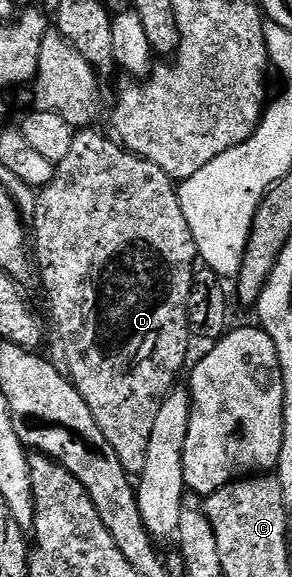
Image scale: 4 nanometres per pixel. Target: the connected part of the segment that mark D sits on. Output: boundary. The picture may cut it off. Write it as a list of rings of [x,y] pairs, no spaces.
[[[84,128],[84,129],[81,129],[81,130],[80,130],[80,131],[79,131],[79,133],[77,133],[77,134],[76,134],[76,135],[75,135],[75,137],[73,137],[73,139],[72,139],[72,143],[71,143],[71,144],[70,144],[70,152],[66,152],[66,156],[65,156],[65,157],[64,157],[64,158],[63,158],[63,159],[62,159],[62,160],[61,160],[61,161],[60,161],[60,163],[59,163],[59,164],[58,164],[58,165],[57,165],[57,166],[56,166],[56,175],[55,175],[55,176],[54,176],[54,177],[53,177],[53,178],[52,178],[52,179],[51,179],[51,180],[50,180],[50,184],[46,184],[46,185],[45,185],[45,186],[44,186],[44,187],[42,187],[42,189],[41,189],[41,190],[40,190],[40,191],[39,191],[39,193],[37,193],[37,195],[36,195],[36,211],[34,211],[34,212],[33,212],[33,214],[32,214],[32,216],[31,216],[31,217],[30,217],[30,230],[31,230],[31,233],[32,233],[32,234],[33,234],[33,235],[34,235],[34,262],[35,262],[35,265],[36,265],[36,266],[37,266],[37,267],[39,267],[39,269],[40,269],[40,266],[41,266],[41,268],[42,268],[42,269],[44,269],[44,290],[45,290],[45,292],[46,292],[46,293],[48,293],[48,310],[49,310],[49,312],[50,312],[50,313],[52,313],[52,322],[53,322],[53,324],[54,324],[54,325],[56,325],[56,334],[57,334],[57,336],[58,336],[58,337],[60,337],[60,342],[61,342],[61,344],[62,344],[62,345],[64,345],[64,362],[65,362],[65,363],[64,363],[64,362],[63,362],[63,365],[64,365],[64,366],[65,366],[65,367],[66,367],[66,373],[67,373],[67,375],[68,375],[68,377],[69,377],[69,378],[71,378],[71,380],[72,380],[72,382],[73,382],[73,384],[75,384],[75,385],[76,385],[76,391],[78,391],[78,392],[79,392],[79,393],[80,393],[80,394],[81,394],[81,395],[82,395],[82,397],[84,397],[84,399],[85,399],[85,400],[86,400],[86,404],[87,404],[87,405],[88,405],[88,407],[89,407],[89,408],[90,408],[90,412],[91,412],[91,413],[92,413],[92,415],[93,415],[93,416],[94,416],[94,420],[95,420],[95,421],[96,421],[96,423],[97,423],[97,424],[98,424],[98,428],[102,428],[102,436],[106,436],[106,440],[107,440],[107,441],[108,441],[108,443],[109,443],[109,444],[110,444],[110,448],[114,448],[114,452],[118,452],[118,460],[119,460],[119,461],[120,461],[120,463],[121,463],[121,464],[122,464],[122,468],[123,468],[123,469],[124,469],[124,471],[125,471],[125,472],[127,472],[127,474],[128,474],[128,475],[129,475],[129,476],[138,476],[138,475],[140,475],[140,473],[142,473],[142,471],[143,471],[143,470],[144,470],[144,469],[145,469],[145,468],[146,468],[146,448],[150,448],[150,432],[154,432],[154,419],[155,419],[155,418],[157,418],[157,416],[158,416],[158,408],[162,408],[162,404],[163,404],[163,403],[164,403],[164,402],[165,402],[165,400],[167,400],[167,399],[168,399],[168,395],[169,395],[169,394],[171,394],[171,393],[172,393],[172,391],[173,391],[173,389],[174,389],[174,387],[175,387],[175,386],[176,386],[176,385],[177,385],[177,382],[176,382],[176,377],[178,377],[178,376],[179,376],[179,374],[180,374],[180,369],[182,369],[182,368],[183,368],[183,366],[184,366],[184,361],[186,361],[186,360],[187,360],[187,358],[188,358],[188,338],[189,338],[189,339],[190,339],[190,331],[189,331],[189,328],[188,328],[188,301],[189,301],[189,300],[190,300],[190,288],[191,288],[191,287],[192,287],[192,275],[193,275],[193,273],[194,273],[194,271],[195,271],[195,270],[196,270],[196,269],[197,269],[197,266],[198,266],[198,255],[197,255],[197,251],[196,251],[196,246],[195,246],[195,242],[194,242],[194,236],[193,236],[193,235],[192,235],[192,234],[191,234],[191,230],[190,230],[190,226],[189,226],[189,224],[188,224],[188,223],[187,223],[187,222],[186,222],[186,218],[185,218],[185,217],[184,217],[184,216],[183,216],[183,212],[182,212],[182,206],[181,206],[181,205],[180,205],[180,203],[179,203],[179,196],[178,196],[178,194],[177,194],[177,187],[178,187],[178,186],[177,186],[177,183],[176,183],[176,182],[175,182],[175,181],[174,181],[174,179],[173,179],[173,178],[171,178],[171,176],[169,176],[169,175],[168,175],[168,174],[167,174],[167,173],[166,173],[166,172],[162,172],[162,168],[158,168],[158,164],[150,164],[150,160],[146,160],[146,159],[145,159],[145,158],[139,158],[139,157],[138,157],[138,155],[137,155],[137,154],[131,154],[131,153],[130,153],[130,151],[128,151],[128,150],[127,150],[127,149],[126,149],[126,148],[125,148],[125,146],[121,146],[121,145],[120,145],[120,143],[119,143],[119,141],[117,141],[117,139],[116,139],[116,138],[115,138],[115,137],[112,137],[112,136],[107,136],[107,137],[108,137],[108,138],[103,138],[103,136],[102,136],[102,135],[100,135],[100,134],[99,134],[99,132],[98,132],[98,131],[96,131],[96,128]]]

